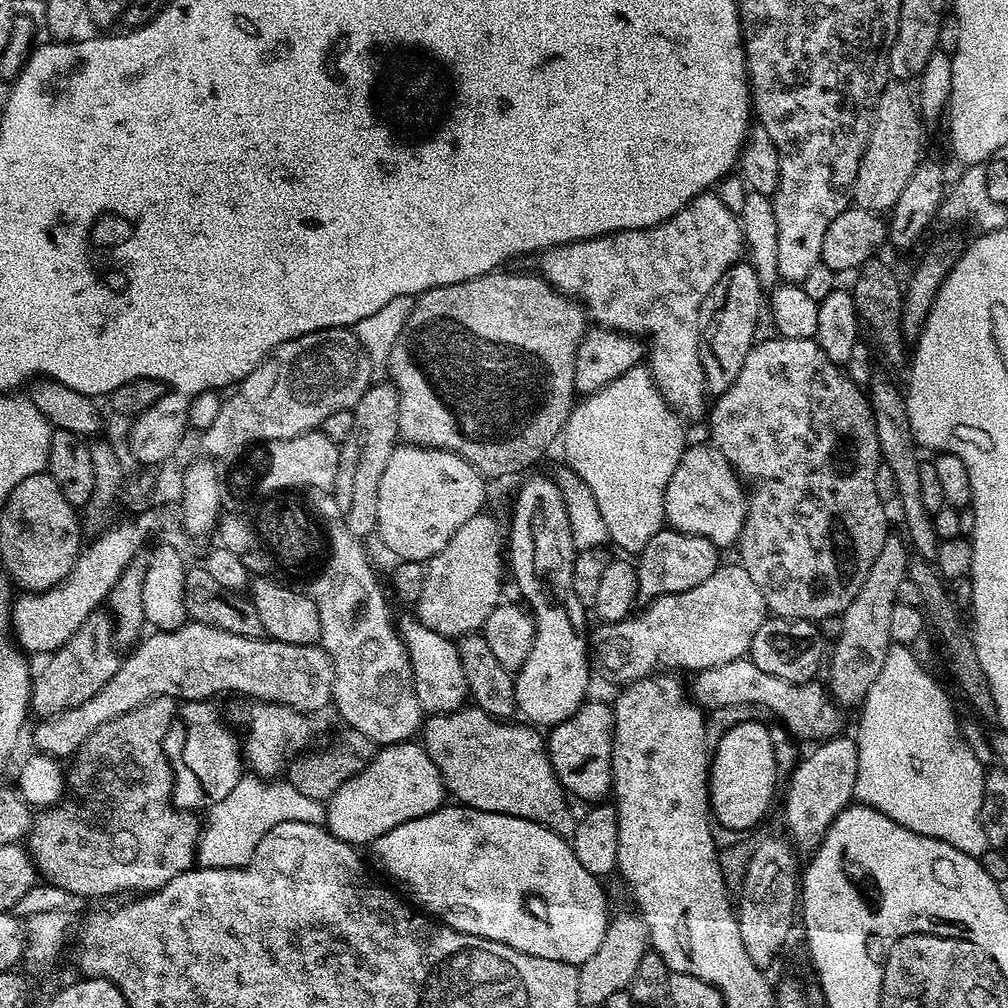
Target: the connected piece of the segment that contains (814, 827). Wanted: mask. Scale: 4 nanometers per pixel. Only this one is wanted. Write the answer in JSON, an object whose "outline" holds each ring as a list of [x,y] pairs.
{"outline":[[[841,734],[833,736],[831,740],[826,740],[815,745],[812,753],[805,755],[796,768],[792,771],[790,779],[787,781],[788,797],[784,800],[784,820],[788,823],[787,835],[793,845],[801,853],[811,854],[816,851],[819,844],[824,841],[826,830],[834,822],[834,818],[853,803],[856,794],[856,779],[858,778],[858,746],[851,735]]]}

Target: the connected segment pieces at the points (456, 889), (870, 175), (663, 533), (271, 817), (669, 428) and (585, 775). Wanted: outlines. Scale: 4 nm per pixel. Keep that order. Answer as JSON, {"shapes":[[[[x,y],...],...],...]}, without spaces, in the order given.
{"shapes":[[[[441,806],[437,812],[402,822],[402,826],[394,826],[394,830],[372,841],[370,851],[376,855],[377,862],[413,896],[411,899],[429,917],[439,918],[449,928],[502,942],[534,958],[550,958],[577,966],[584,964],[586,958],[602,946],[610,919],[608,896],[601,877],[590,874],[590,870],[578,862],[565,837],[541,824],[463,806],[448,807]]],[[[889,79],[876,100],[872,131],[868,133],[864,157],[860,160],[856,181],[852,187],[855,207],[884,214],[892,209],[894,202],[898,202],[906,182],[910,182],[910,174],[914,174],[922,159],[920,128],[922,129],[922,119],[913,89],[907,83]]],[[[671,526],[661,528],[658,534],[654,534],[654,538],[650,538],[650,542],[646,542],[635,561],[639,599],[651,602],[658,596],[678,594],[682,590],[699,586],[721,567],[720,556],[721,549],[714,542],[710,542],[710,538],[679,532]]],[[[255,774],[241,777],[238,785],[207,811],[197,844],[197,861],[201,867],[216,869],[244,868],[253,857],[262,838],[278,826],[278,822],[310,822],[323,825],[326,804],[294,790],[294,786],[280,778],[264,778]]],[[[637,366],[626,370],[614,382],[602,386],[602,390],[587,393],[584,400],[575,405],[568,413],[568,421],[564,423],[562,444],[564,440],[563,463],[572,469],[578,478],[592,492],[656,492],[662,494],[670,482],[670,474],[678,466],[686,447],[684,441],[685,421],[662,398],[652,381],[652,373],[647,367]]],[[[589,699],[576,713],[550,728],[546,736],[548,757],[554,766],[554,774],[560,780],[565,793],[580,800],[600,802],[612,790],[612,735],[614,714],[611,703]]]]}

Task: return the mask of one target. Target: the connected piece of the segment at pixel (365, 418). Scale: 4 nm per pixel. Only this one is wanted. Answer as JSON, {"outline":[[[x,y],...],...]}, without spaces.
{"outline":[[[373,383],[362,398],[352,409],[354,414],[353,429],[339,448],[348,448],[348,444],[356,444],[357,465],[353,479],[353,501],[350,510],[345,513],[347,529],[359,536],[371,535],[376,529],[378,485],[382,482],[383,471],[390,462],[390,454],[393,453],[399,439],[398,426],[398,396],[391,383]]]}

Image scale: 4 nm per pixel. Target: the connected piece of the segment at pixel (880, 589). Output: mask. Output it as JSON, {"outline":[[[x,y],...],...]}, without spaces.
{"outline":[[[889,534],[886,542],[882,542],[882,550],[878,550],[878,558],[874,558],[870,571],[862,581],[862,590],[854,594],[854,602],[850,602],[850,606],[846,606],[840,616],[841,633],[834,639],[836,649],[833,652],[831,649],[826,664],[826,687],[832,699],[845,709],[863,705],[870,686],[874,686],[878,674],[882,674],[886,654],[893,645],[890,614],[898,603],[899,586],[903,579],[908,578],[909,559],[910,548],[905,537]]]}

